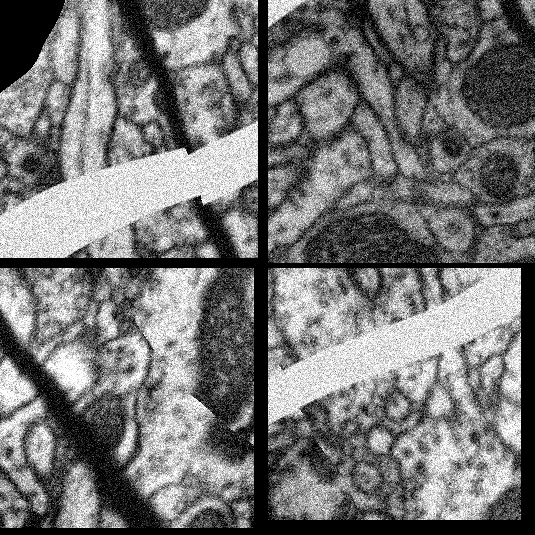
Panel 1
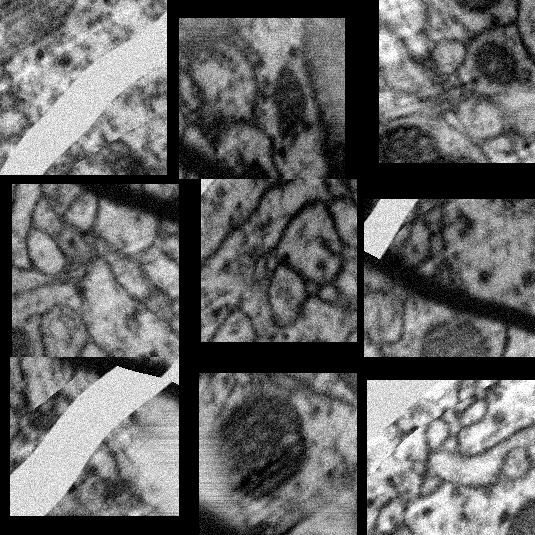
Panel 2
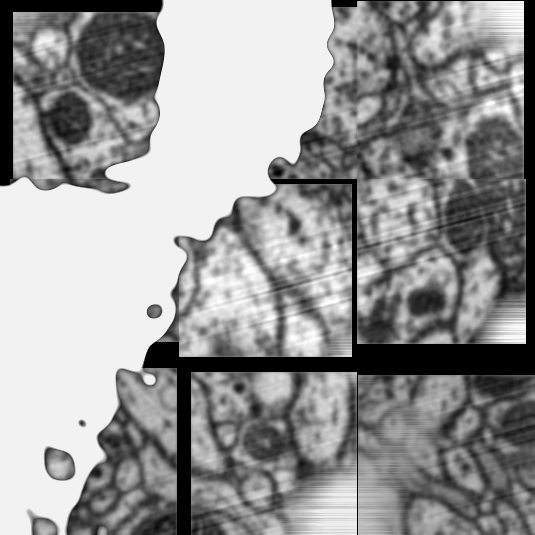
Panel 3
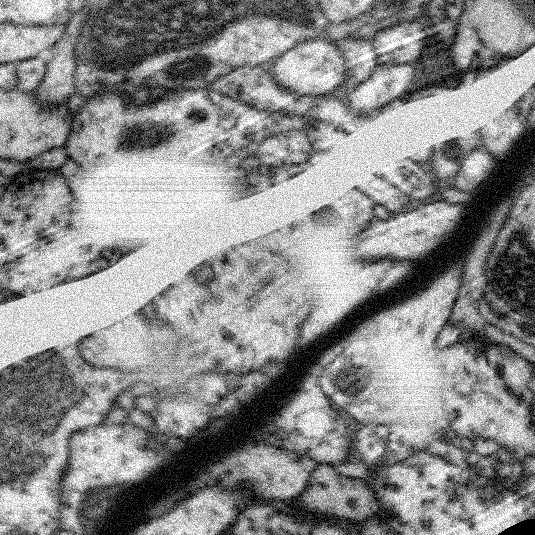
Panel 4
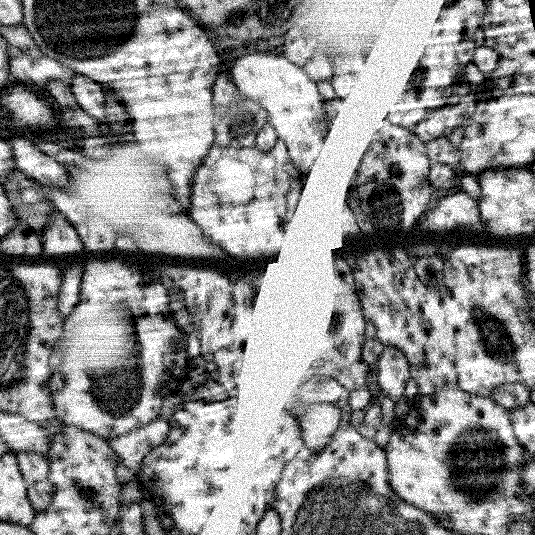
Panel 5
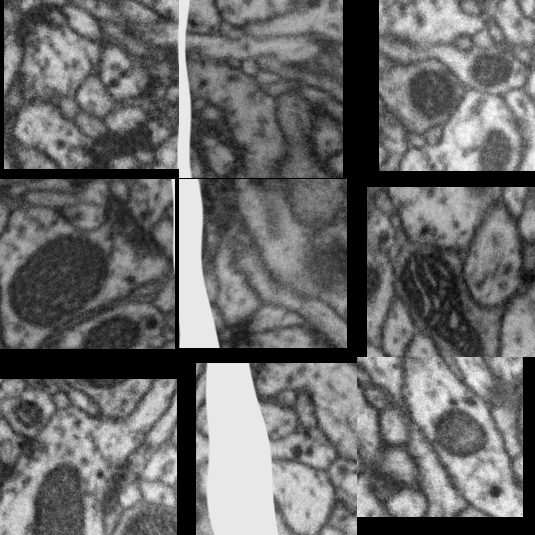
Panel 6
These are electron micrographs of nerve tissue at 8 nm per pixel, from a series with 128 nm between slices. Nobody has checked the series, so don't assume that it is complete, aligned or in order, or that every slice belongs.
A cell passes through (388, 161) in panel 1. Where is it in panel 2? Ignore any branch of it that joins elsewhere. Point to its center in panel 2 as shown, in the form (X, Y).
(350, 223)

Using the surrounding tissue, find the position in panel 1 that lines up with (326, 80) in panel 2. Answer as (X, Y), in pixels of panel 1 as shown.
(212, 318)

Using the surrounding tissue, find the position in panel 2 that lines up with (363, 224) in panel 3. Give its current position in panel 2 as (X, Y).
(193, 117)

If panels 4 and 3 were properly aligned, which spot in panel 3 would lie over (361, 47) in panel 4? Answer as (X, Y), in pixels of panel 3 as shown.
(457, 424)

